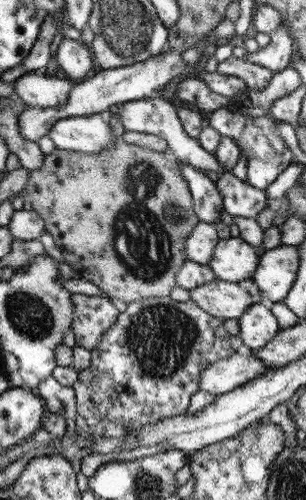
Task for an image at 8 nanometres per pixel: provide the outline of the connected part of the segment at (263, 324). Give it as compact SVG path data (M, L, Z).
M261 303L250 306L238 322L240 322L239 336L244 341L244 346L251 350L266 346L281 330L274 313Z

